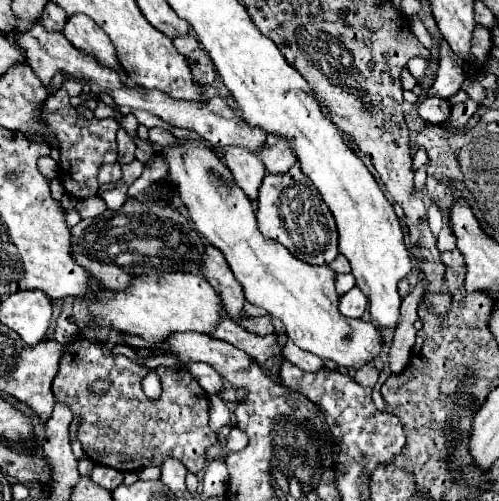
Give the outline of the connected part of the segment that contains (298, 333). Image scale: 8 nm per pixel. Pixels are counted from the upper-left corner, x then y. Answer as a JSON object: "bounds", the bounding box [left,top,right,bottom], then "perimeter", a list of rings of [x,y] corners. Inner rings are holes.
{"bounds":[162,138,382,368],"perimeter":[[[176,138],[162,156],[168,164],[168,180],[178,188],[196,230],[216,246],[230,264],[236,280],[246,292],[246,300],[262,306],[282,320],[288,338],[302,350],[322,360],[334,360],[340,368],[360,368],[382,352],[382,334],[372,322],[352,320],[338,312],[334,272],[328,266],[310,266],[296,260],[282,244],[266,240],[258,232],[254,206],[236,186],[230,170],[202,140]]]}

